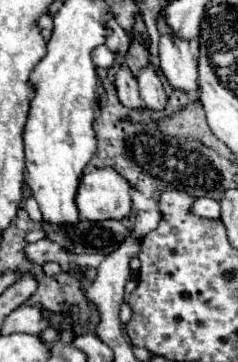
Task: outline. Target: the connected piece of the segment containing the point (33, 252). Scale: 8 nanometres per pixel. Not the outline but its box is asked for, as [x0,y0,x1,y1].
[25,239,69,272]

